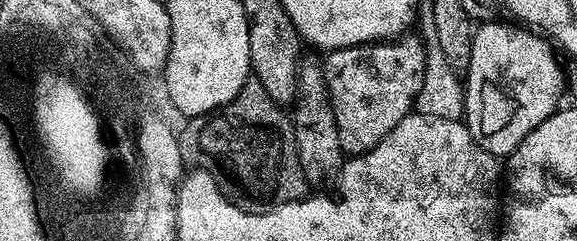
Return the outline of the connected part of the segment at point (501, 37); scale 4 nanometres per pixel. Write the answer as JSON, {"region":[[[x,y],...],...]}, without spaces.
{"region":[[[489,22],[482,26],[472,35],[472,46],[470,48],[469,66],[467,74],[471,76],[464,81],[463,98],[466,103],[481,102],[481,119],[478,120],[476,129],[480,134],[480,145],[484,146],[485,153],[494,156],[508,156],[512,154],[520,142],[520,139],[527,137],[532,131],[528,124],[522,122],[513,122],[517,118],[517,114],[509,114],[509,110],[513,110],[513,106],[505,106],[505,98],[541,98],[541,102],[549,102],[552,96],[552,90],[558,85],[557,78],[553,75],[551,58],[545,51],[543,43],[536,44],[529,34],[516,34],[507,27]]]}

